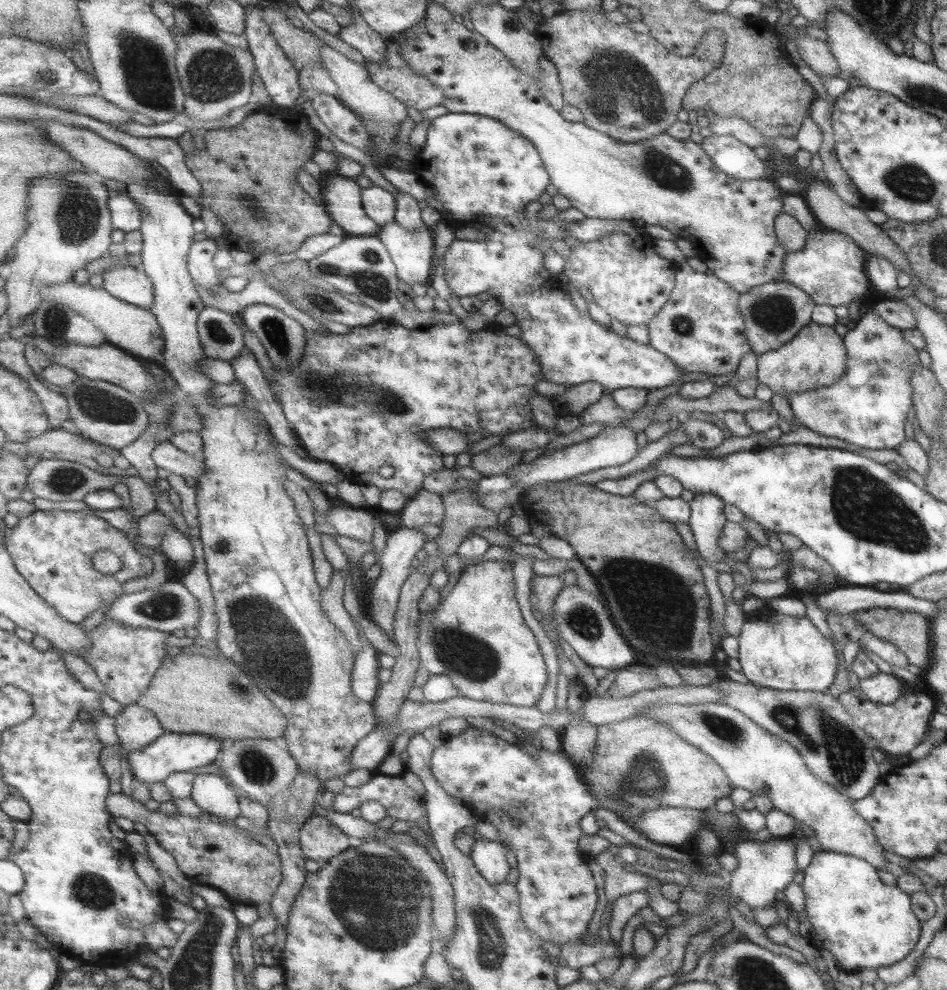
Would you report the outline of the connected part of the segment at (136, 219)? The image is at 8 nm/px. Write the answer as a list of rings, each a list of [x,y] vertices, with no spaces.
[[[111,194],[110,207],[114,228],[123,232],[140,230],[143,226],[143,214],[131,194]]]

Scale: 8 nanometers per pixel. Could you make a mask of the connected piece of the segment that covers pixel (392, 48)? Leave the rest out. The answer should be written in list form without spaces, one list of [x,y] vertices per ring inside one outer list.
[[[397,39],[385,40],[387,45],[388,62],[385,65],[366,61],[369,76],[375,84],[385,91],[395,95],[407,106],[420,112],[442,105],[447,100],[447,92],[433,84],[431,80],[423,78],[415,68],[411,68],[406,58],[399,51]]]

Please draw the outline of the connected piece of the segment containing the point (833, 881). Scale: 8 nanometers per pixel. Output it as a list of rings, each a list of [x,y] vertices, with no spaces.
[[[819,851],[813,853],[809,866],[802,870],[800,886],[805,896],[805,918],[811,925],[810,943],[818,951],[829,951],[843,971],[856,972],[867,968],[876,971],[891,966],[913,951],[920,937],[921,921],[911,911],[909,895],[896,884],[885,884],[879,880],[878,870],[867,861],[848,854]]]

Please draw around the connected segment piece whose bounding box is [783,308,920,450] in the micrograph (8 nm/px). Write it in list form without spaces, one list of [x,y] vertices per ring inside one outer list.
[[[873,308],[869,312],[860,314],[853,328],[848,330],[842,338],[847,359],[845,359],[845,369],[841,373],[841,379],[827,387],[795,391],[789,395],[785,393],[783,398],[787,400],[789,408],[800,424],[821,436],[839,438],[865,450],[896,449],[904,439],[904,420],[912,404],[909,375],[911,375],[911,367],[917,367],[920,364],[917,349],[903,338],[903,330],[887,324],[875,314]]]

